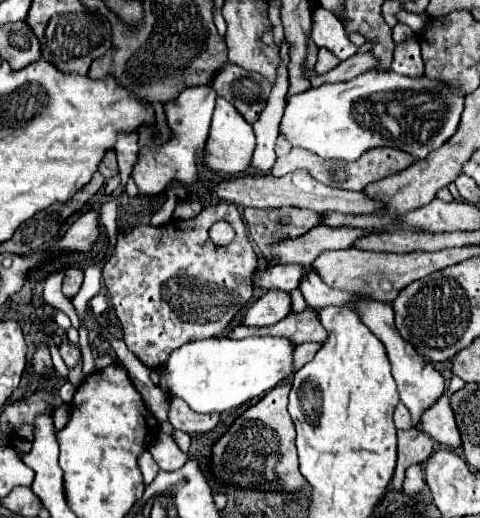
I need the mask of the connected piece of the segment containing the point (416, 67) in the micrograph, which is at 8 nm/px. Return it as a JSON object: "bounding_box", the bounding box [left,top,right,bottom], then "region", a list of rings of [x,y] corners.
{"bounding_box":[391,37,423,77],"region":[[[407,37],[405,41],[395,45],[391,69],[395,73],[407,75],[407,77],[423,75],[423,59],[421,59],[421,49],[419,49],[417,37]]]}

